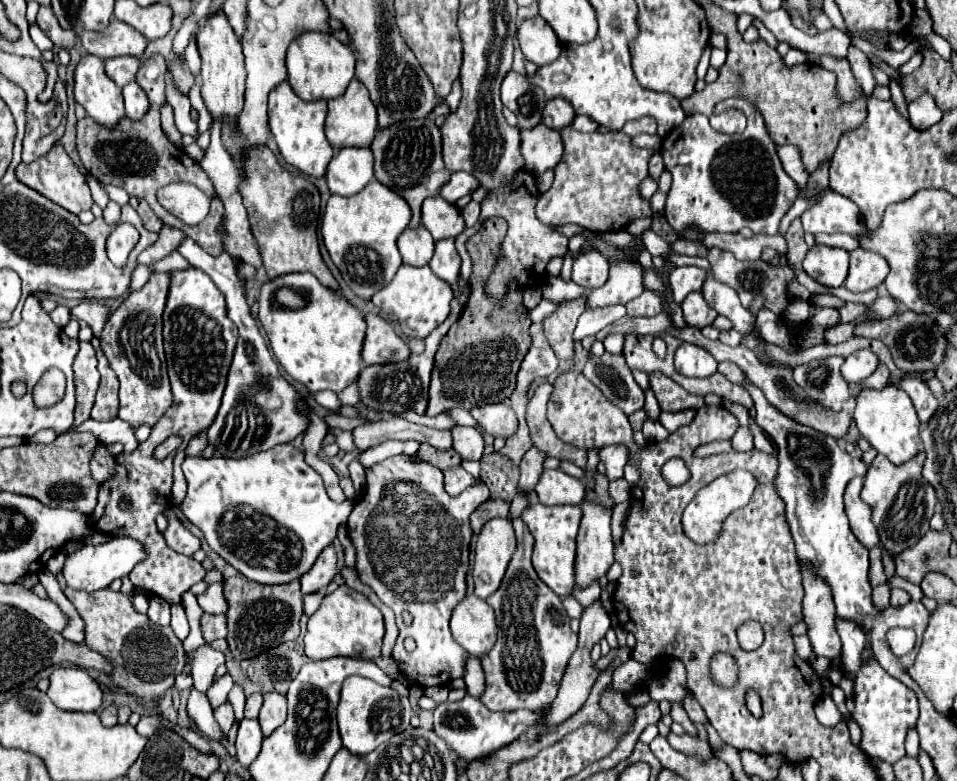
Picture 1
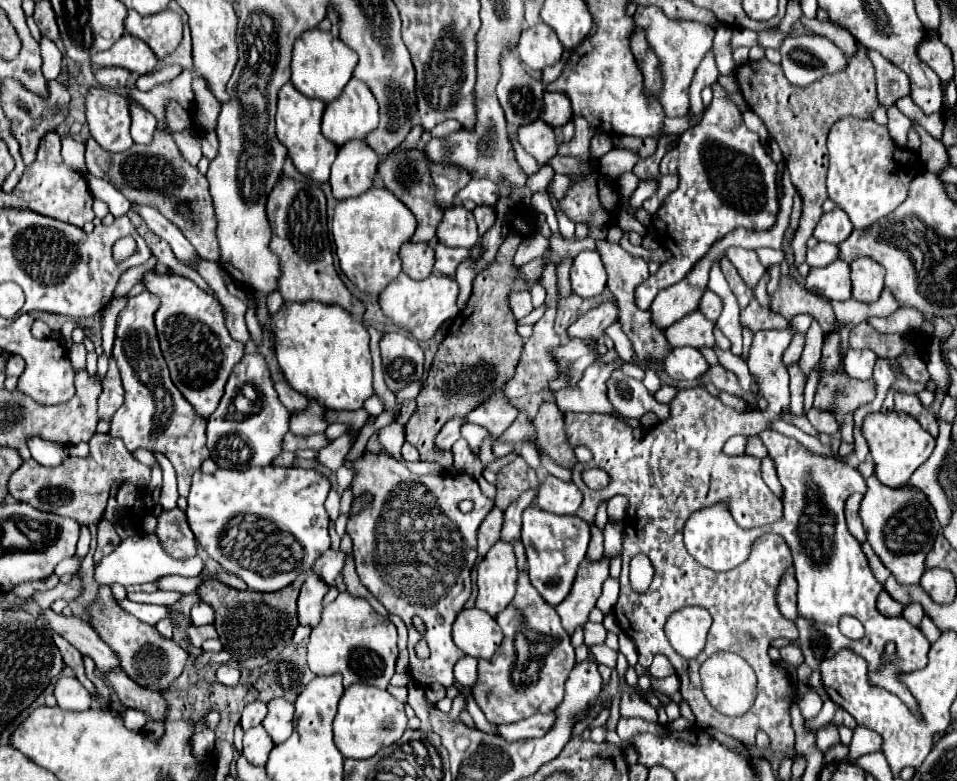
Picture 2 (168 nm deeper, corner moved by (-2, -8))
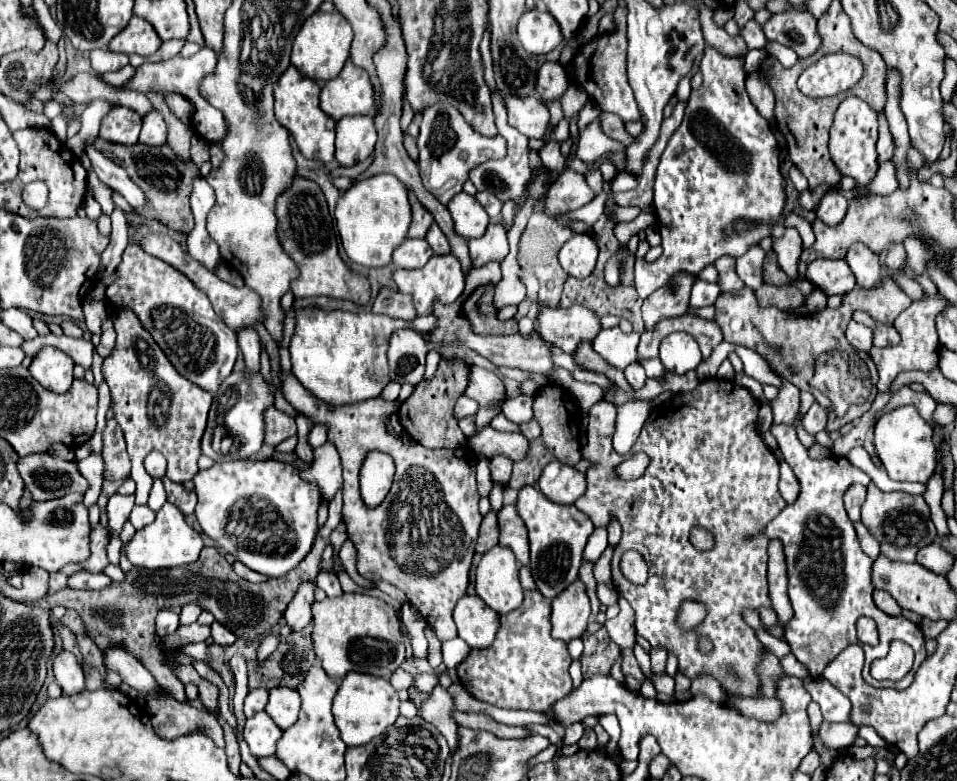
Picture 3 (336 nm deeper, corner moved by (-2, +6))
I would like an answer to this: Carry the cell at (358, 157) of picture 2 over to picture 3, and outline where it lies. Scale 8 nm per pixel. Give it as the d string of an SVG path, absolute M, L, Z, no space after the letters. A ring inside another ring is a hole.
M361 114L353 118L341 118L337 122L335 160L341 166L353 166L363 162L375 148L377 130L373 126L373 114Z

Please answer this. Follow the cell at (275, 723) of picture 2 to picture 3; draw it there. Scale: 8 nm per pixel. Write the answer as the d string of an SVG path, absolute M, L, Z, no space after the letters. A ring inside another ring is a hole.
M273 688L269 690L269 702L265 706L265 712L273 718L273 722L287 730L297 722L299 716L299 694L293 688Z

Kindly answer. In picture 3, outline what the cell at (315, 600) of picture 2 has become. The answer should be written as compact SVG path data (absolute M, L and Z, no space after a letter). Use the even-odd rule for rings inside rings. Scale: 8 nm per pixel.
M305 582L305 584L301 584L295 598L289 602L283 618L285 618L287 626L291 626L293 630L303 630L311 622L311 604L315 600L313 590L315 590L313 582Z

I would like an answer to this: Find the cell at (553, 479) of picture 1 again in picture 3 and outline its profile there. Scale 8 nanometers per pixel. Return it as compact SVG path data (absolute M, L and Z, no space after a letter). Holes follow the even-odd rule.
M553 460L545 466L541 478L539 478L539 488L541 492L557 504L573 504L579 496L585 494L587 482L585 474L559 462Z

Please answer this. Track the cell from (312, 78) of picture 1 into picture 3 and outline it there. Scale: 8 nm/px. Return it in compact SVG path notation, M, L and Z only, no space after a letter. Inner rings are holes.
M315 12L313 16L309 16L305 20L299 34L295 36L293 52L291 52L291 64L303 76L315 80L317 84L325 84L327 80L335 78L341 72L343 64L347 62L351 40L353 40L353 30L349 26L349 22L345 22L345 18L341 18L341 14L337 14L337 12L331 12L331 14Z

